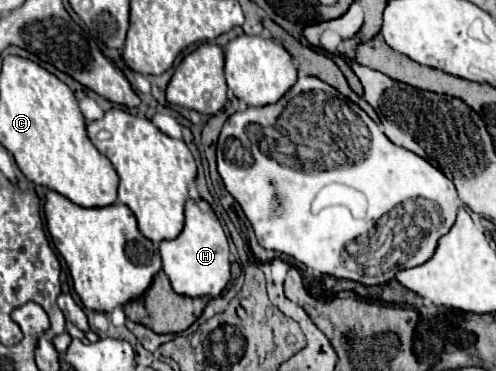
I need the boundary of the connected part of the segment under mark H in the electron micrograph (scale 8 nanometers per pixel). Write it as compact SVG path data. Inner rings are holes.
M204 200L186 202L186 224L178 238L160 242L162 270L172 282L176 294L182 296L220 296L230 282L230 248L228 238L214 214Z

